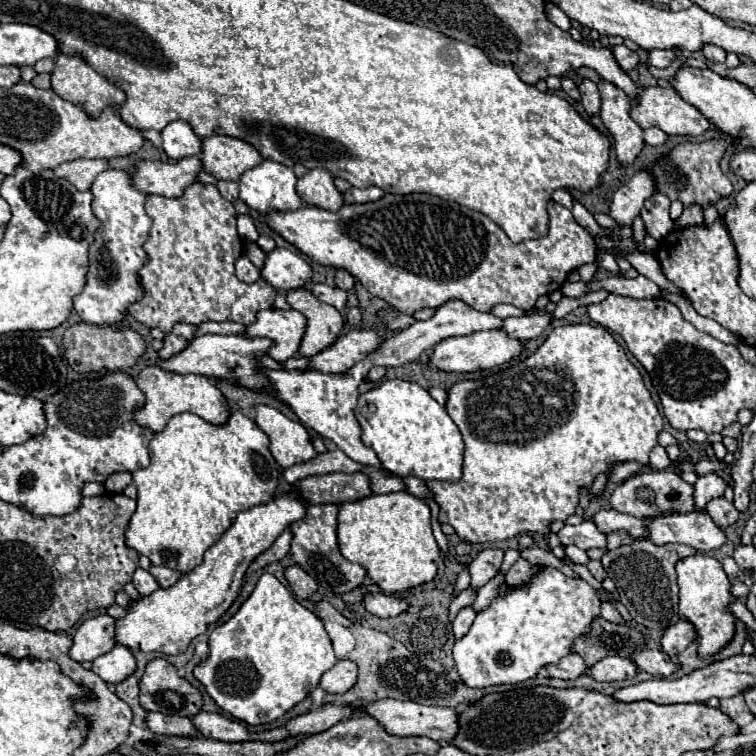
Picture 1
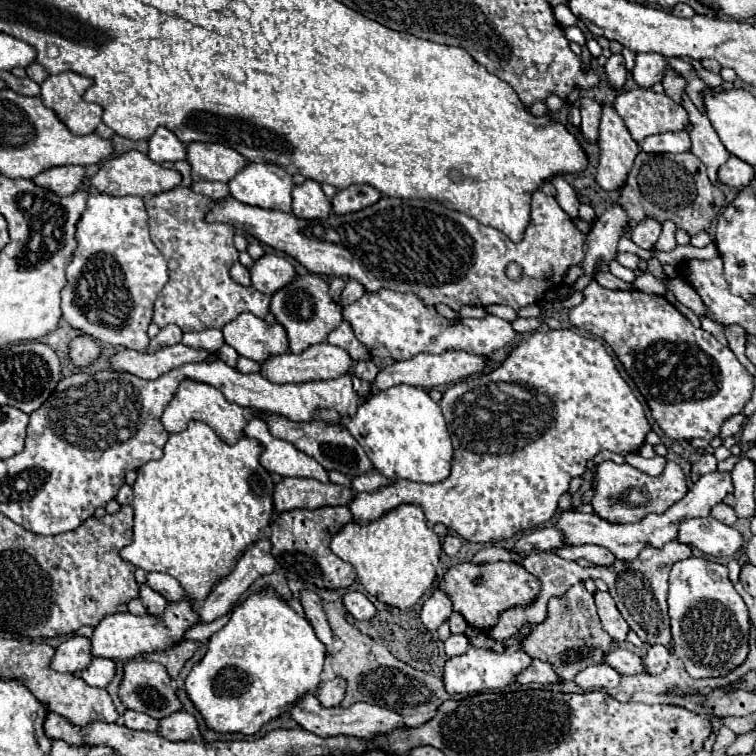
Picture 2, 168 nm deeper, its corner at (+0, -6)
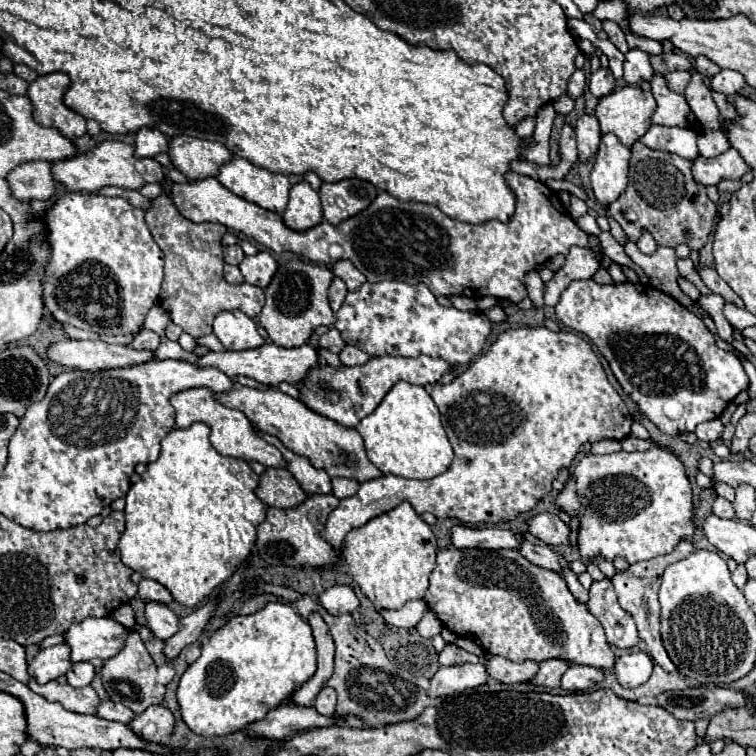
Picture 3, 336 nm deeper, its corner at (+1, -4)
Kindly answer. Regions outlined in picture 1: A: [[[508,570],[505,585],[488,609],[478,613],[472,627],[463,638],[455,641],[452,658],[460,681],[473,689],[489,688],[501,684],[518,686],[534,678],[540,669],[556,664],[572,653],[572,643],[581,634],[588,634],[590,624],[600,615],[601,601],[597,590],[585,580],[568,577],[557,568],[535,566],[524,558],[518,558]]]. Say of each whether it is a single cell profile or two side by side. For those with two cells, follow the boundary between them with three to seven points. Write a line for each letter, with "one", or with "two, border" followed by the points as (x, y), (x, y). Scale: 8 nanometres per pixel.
A: two, border (543, 568), (525, 587), (518, 586), (509, 590), (505, 585)

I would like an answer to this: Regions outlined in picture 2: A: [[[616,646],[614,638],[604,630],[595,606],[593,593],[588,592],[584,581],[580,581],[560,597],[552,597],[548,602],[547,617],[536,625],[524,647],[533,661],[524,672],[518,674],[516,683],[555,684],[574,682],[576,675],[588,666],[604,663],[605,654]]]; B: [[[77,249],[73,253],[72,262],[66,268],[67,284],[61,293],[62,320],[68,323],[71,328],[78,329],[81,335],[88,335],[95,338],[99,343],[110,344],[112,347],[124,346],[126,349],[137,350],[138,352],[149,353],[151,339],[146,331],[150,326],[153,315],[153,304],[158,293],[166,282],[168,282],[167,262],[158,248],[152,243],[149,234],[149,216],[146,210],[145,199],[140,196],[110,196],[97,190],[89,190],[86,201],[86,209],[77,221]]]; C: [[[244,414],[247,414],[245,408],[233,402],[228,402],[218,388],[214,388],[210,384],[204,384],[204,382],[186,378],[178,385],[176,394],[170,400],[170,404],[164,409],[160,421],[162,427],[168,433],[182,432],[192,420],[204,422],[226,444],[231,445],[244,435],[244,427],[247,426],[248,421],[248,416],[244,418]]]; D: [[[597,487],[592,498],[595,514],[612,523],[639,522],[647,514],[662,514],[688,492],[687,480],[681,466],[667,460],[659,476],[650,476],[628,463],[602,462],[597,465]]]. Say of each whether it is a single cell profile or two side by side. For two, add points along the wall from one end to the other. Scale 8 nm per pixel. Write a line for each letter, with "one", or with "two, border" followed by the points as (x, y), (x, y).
A: two, border (533, 659), (539, 658), (547, 661), (561, 680)
B: one
C: one
D: one

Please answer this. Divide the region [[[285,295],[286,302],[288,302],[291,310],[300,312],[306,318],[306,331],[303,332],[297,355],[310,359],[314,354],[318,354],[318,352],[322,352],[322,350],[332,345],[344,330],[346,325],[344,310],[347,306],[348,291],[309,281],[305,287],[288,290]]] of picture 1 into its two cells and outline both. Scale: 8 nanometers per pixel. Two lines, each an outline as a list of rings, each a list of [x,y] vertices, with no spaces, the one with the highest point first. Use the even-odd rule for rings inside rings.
[[[309,281],[305,287],[311,290],[321,302],[334,306],[338,311],[346,310],[346,300],[348,300],[348,291],[341,290],[338,287],[329,286],[327,284],[314,283]]]
[[[306,287],[288,290],[285,295],[291,310],[300,312],[306,318],[306,331],[303,332],[297,355],[310,359],[332,345],[344,330],[344,312],[321,302]]]

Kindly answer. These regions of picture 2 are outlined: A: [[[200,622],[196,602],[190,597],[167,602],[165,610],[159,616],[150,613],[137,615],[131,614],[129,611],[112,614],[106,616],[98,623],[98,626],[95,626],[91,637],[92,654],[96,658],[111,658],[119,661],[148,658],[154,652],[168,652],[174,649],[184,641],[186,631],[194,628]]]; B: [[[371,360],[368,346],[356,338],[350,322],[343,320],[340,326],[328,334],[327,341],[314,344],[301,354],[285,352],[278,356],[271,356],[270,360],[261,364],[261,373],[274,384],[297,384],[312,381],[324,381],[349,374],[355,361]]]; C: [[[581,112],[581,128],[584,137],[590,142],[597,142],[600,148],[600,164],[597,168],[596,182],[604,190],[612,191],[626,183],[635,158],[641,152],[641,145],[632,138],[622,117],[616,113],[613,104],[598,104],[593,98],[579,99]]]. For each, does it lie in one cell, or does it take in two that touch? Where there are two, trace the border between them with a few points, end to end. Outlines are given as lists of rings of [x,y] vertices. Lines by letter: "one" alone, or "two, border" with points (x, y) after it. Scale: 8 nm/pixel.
A: one
B: two, border (327, 340), (329, 343), (341, 346), (355, 360)
C: two, border (601, 105), (599, 123), (597, 141)

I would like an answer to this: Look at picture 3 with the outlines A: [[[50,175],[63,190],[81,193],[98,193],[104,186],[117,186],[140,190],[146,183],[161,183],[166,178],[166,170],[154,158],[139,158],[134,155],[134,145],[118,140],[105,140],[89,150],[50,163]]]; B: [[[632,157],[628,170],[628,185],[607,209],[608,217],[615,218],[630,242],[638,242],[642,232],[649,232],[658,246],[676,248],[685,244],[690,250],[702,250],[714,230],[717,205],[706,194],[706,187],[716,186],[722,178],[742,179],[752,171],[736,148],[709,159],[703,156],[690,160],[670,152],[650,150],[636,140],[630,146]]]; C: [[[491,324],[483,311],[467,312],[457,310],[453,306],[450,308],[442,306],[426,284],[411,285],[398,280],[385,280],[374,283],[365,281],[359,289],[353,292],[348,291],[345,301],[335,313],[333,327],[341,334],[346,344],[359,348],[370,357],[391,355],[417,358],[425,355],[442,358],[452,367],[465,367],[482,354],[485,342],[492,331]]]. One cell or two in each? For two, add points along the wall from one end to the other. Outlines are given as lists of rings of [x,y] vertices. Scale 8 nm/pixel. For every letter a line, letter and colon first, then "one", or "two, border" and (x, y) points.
A: one
B: two, border (690, 161), (689, 171), (692, 174), (692, 179), (705, 187)
C: one

